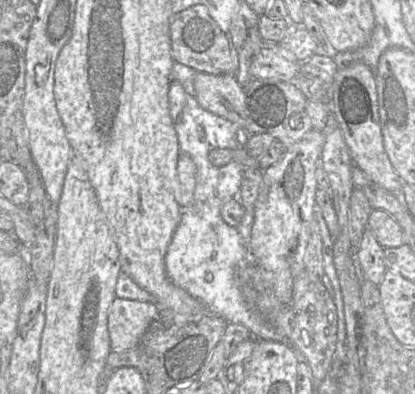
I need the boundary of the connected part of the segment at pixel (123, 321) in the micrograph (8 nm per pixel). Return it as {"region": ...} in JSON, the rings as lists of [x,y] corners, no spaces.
{"region":[[[116,297],[108,311],[111,352],[133,350],[158,315],[159,307],[151,302]]]}

